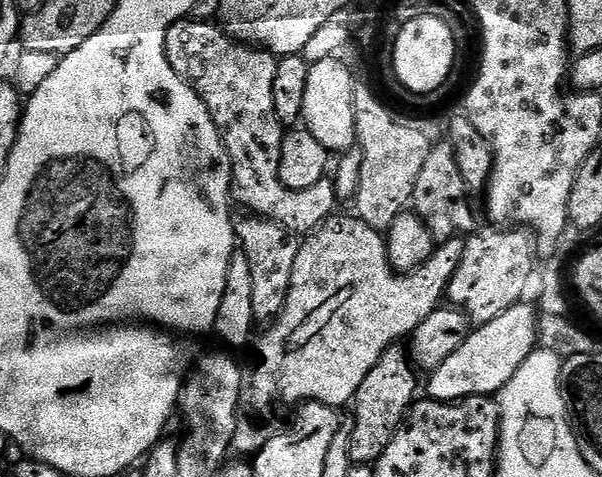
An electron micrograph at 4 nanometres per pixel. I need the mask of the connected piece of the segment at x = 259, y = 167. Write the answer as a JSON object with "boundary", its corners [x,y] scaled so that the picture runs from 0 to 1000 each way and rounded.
{"boundary":[[[306,38],[277,65],[274,105],[287,147],[341,214],[354,256],[370,291],[370,304],[384,333],[384,419],[412,447],[435,453],[452,470],[465,470],[485,491],[515,491],[558,451],[560,413],[555,384],[538,382],[513,398],[480,398],[467,382],[467,298],[473,264],[460,247],[453,222],[453,164],[460,164],[463,126],[455,109],[429,96],[412,96],[384,82],[369,57],[337,38]]]}

